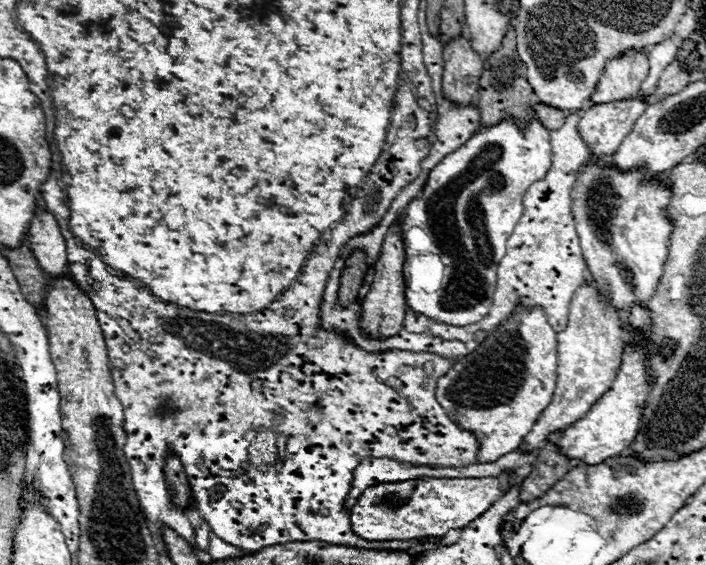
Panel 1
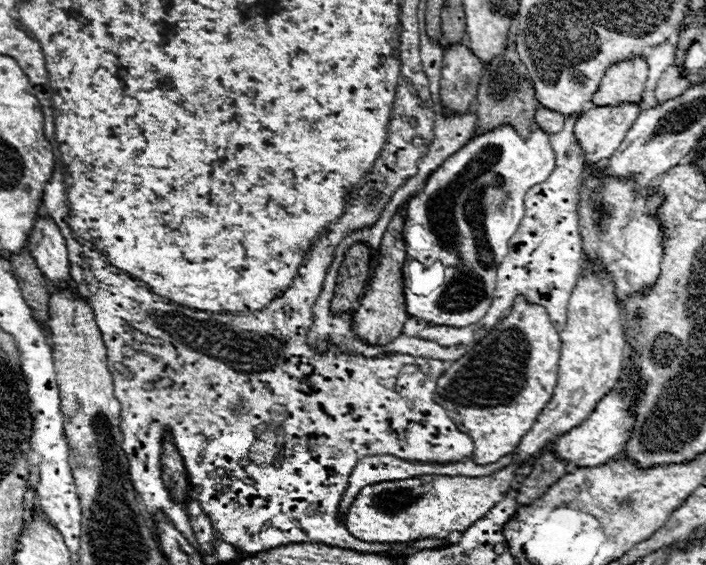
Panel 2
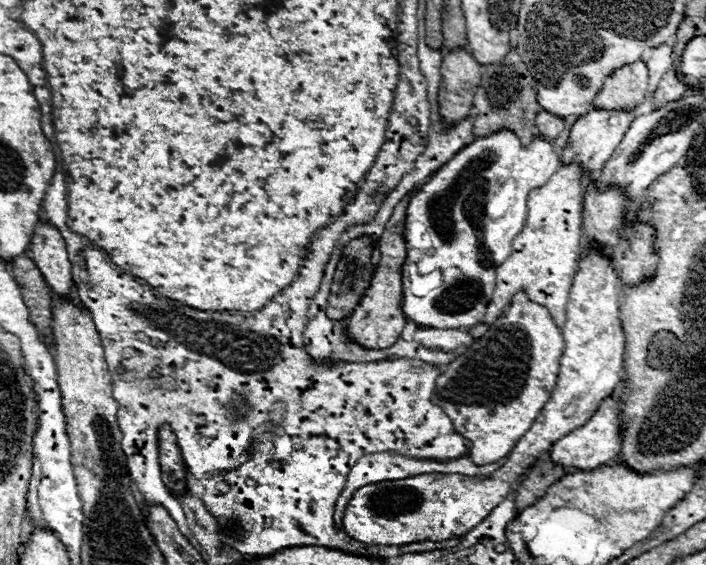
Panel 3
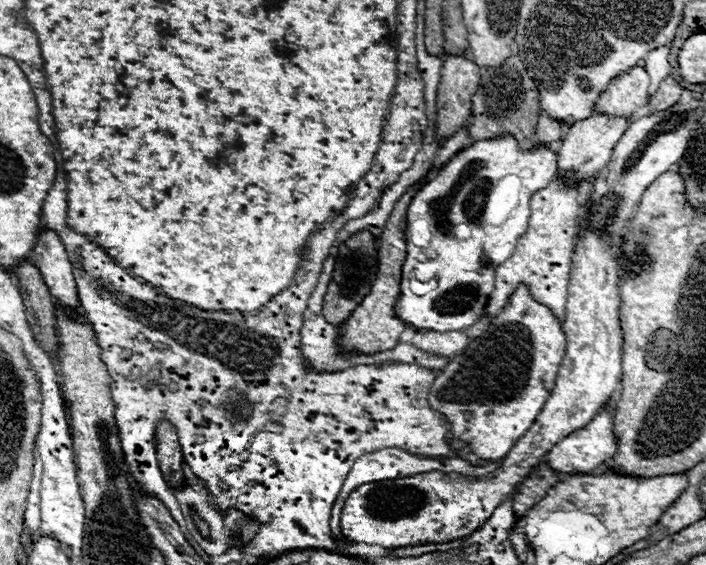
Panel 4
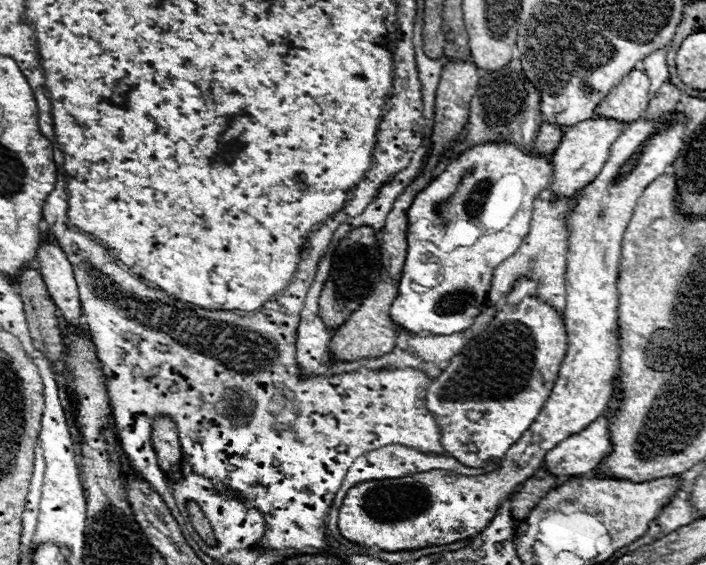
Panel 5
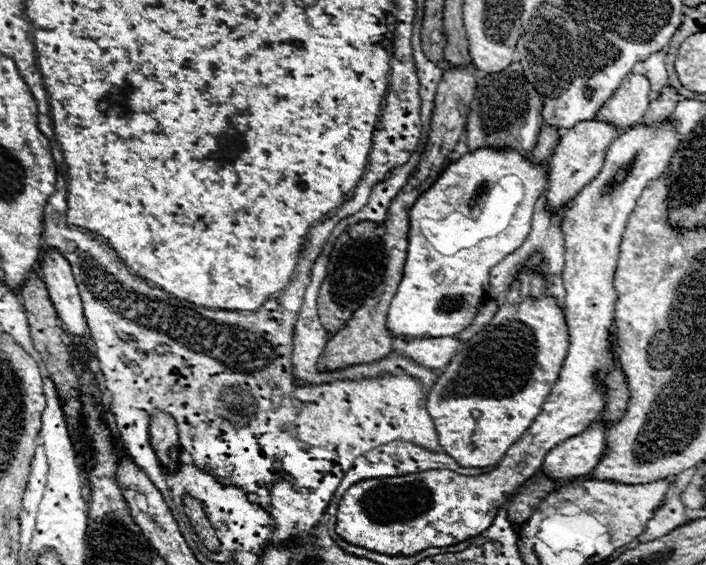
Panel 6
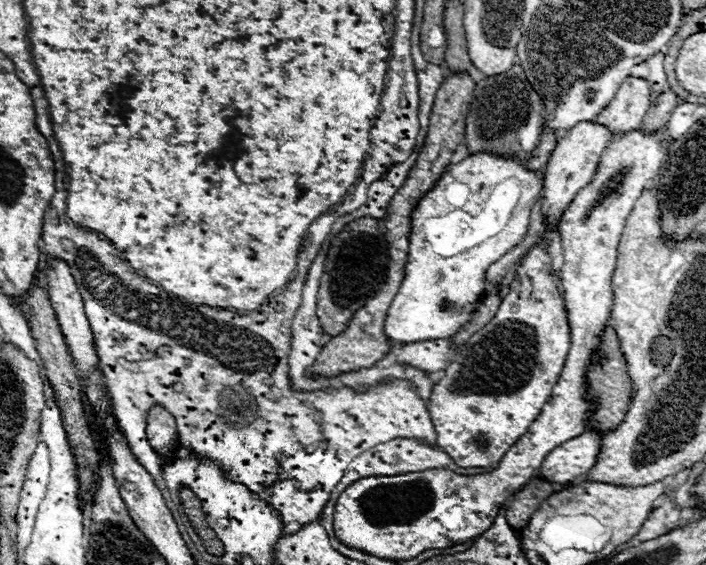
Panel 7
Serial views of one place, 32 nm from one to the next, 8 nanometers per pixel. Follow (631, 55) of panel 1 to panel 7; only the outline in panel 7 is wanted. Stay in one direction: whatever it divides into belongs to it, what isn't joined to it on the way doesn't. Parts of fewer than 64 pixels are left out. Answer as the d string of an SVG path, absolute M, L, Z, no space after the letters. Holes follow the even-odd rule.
M628 76L626 82L622 82L618 94L610 100L602 114L598 114L596 124L606 126L614 136L628 134L640 128L650 104L652 98L646 80Z

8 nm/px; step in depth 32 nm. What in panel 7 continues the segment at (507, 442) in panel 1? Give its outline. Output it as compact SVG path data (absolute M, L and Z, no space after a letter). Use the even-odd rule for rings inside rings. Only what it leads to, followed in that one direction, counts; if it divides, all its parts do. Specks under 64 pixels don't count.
M540 240L530 248L530 254L516 268L496 316L458 350L444 370L444 378L432 388L428 412L436 430L436 444L462 468L496 468L500 458L538 418L562 374L570 350L570 324L546 246L548 242Z

